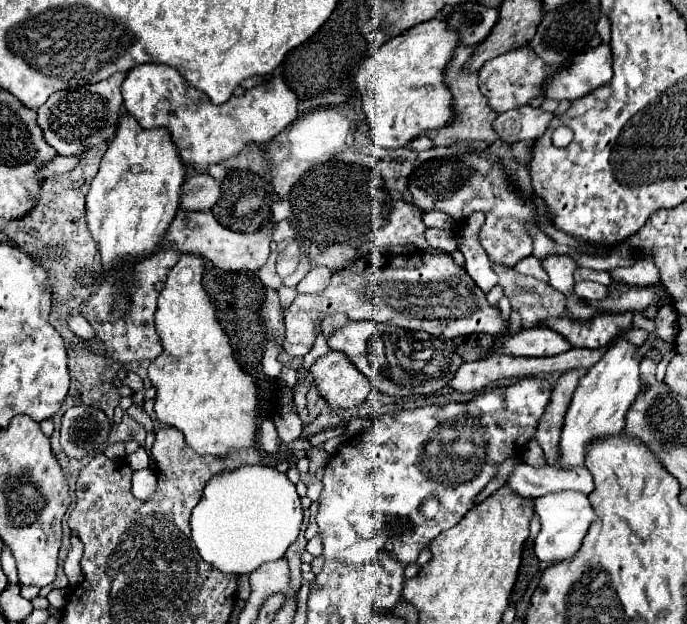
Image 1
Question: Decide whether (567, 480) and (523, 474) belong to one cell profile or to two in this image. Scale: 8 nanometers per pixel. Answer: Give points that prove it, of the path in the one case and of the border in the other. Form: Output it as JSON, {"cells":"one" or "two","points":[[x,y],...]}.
{"cells":"one","points":[[545,480]]}

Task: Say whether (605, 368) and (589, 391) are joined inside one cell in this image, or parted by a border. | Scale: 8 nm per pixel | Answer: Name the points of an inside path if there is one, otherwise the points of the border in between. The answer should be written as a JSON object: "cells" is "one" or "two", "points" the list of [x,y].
{"cells":"one","points":[[604,390]]}

